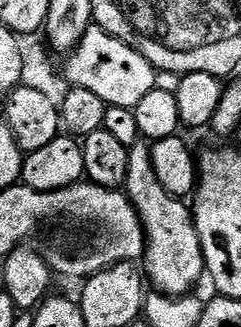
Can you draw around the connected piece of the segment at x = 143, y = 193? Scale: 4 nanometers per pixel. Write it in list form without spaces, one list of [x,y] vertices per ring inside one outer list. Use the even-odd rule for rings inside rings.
[[[137,142],[133,148],[128,150],[130,154],[130,162],[126,166],[126,182],[123,186],[123,191],[126,193],[128,201],[133,204],[136,208],[136,212],[140,215],[140,221],[142,222],[142,226],[144,227],[144,255],[142,257],[142,268],[146,273],[146,280],[149,285],[157,293],[166,296],[186,296],[189,295],[193,291],[192,287],[195,286],[196,283],[199,282],[200,279],[205,279],[206,269],[204,267],[204,255],[202,254],[202,246],[200,245],[200,239],[198,238],[198,230],[196,229],[196,221],[194,219],[194,212],[191,207],[188,208],[183,199],[178,196],[171,196],[169,192],[166,190],[166,186],[162,186],[162,182],[158,182],[158,174],[154,174],[154,162],[152,161],[152,150],[151,147],[147,143]]]

